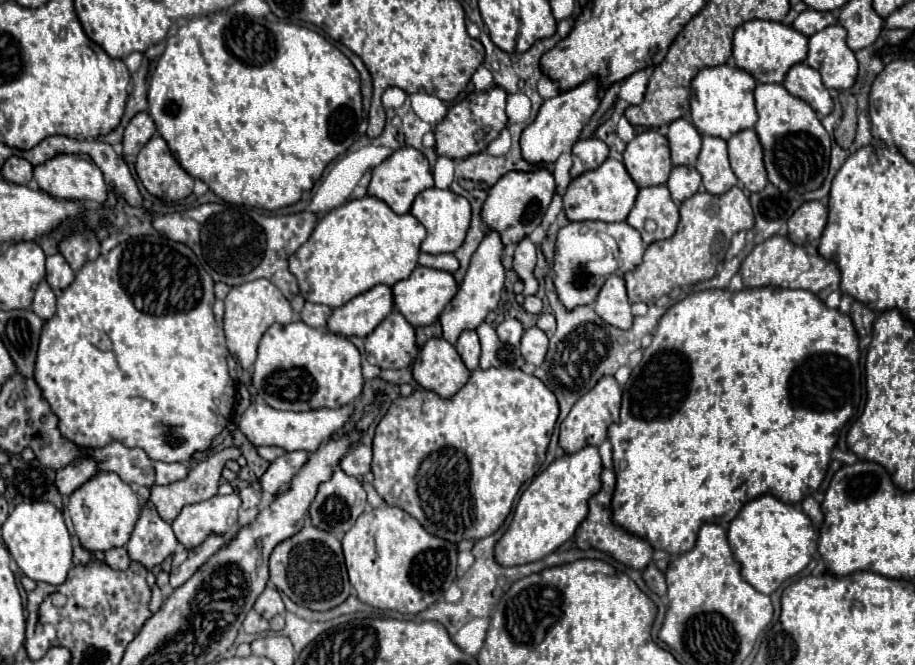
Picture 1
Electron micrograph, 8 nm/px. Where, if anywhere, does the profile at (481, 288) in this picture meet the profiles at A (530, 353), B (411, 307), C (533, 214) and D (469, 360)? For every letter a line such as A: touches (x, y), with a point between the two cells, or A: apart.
A: apart
B: touches (448, 303)
C: touches (499, 236)
D: touches (461, 333)

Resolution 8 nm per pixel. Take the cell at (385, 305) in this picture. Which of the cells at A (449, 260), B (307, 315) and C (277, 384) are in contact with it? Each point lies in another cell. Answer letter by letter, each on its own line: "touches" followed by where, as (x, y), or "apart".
A: apart
B: touches (327, 318)
C: touches (336, 333)

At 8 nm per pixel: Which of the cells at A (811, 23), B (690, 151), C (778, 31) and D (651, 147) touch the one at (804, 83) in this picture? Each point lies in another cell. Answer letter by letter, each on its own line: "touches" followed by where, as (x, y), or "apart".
A: apart
B: apart
C: touches (791, 67)
D: apart

